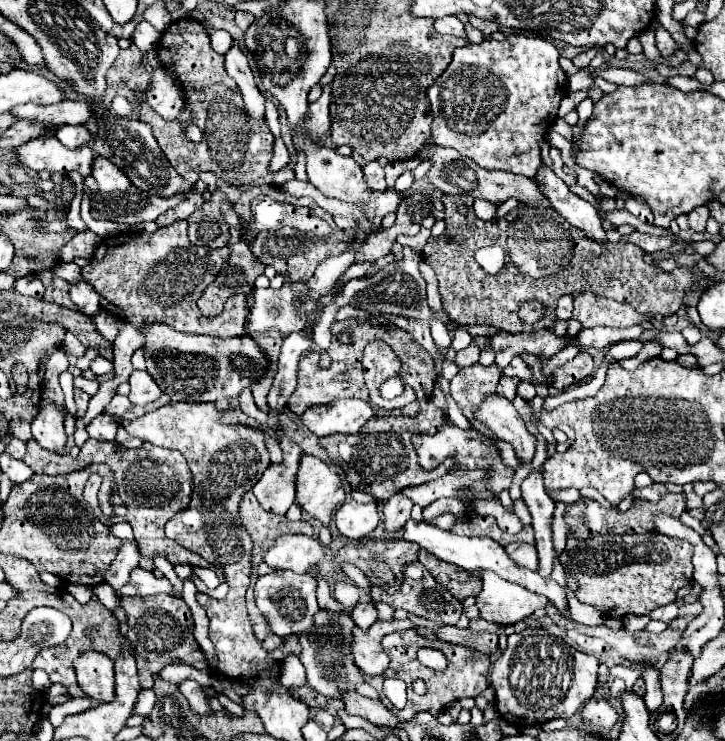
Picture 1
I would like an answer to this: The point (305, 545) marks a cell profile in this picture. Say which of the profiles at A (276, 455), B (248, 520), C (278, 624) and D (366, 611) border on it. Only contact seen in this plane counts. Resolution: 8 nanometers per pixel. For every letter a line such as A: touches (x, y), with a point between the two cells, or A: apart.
A: apart
B: touches (284, 535)
C: touches (291, 571)
D: apart

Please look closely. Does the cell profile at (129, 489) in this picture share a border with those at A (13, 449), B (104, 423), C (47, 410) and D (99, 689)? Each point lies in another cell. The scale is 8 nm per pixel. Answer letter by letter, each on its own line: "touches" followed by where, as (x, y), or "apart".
A: touches (25, 450)
B: touches (101, 440)
C: touches (45, 448)
D: apart

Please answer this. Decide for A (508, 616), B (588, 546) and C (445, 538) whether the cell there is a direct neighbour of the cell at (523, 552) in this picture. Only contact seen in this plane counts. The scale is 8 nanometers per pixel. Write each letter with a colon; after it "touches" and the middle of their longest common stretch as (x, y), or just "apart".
A: apart
B: apart
C: touches (516, 562)

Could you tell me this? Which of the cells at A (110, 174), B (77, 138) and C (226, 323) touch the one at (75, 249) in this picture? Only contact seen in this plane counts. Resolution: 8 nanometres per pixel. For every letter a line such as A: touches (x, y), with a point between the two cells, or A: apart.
A: apart
B: apart
C: touches (95, 248)

